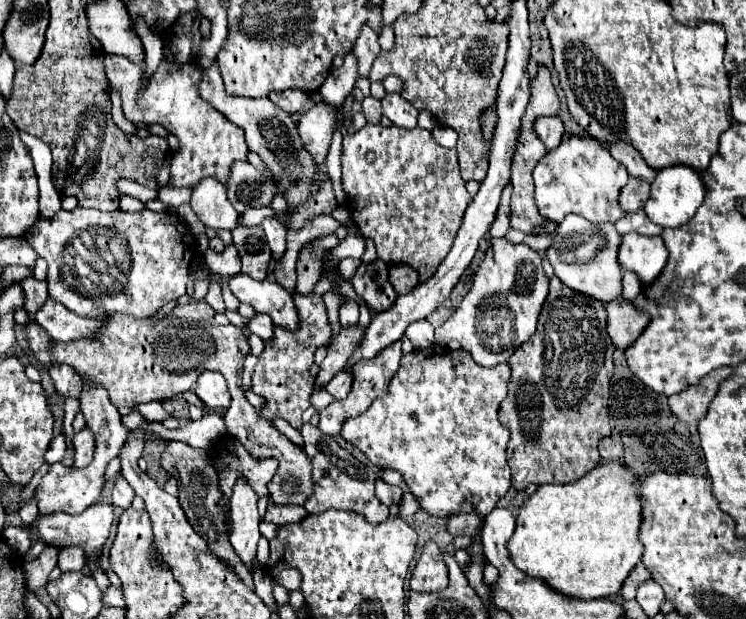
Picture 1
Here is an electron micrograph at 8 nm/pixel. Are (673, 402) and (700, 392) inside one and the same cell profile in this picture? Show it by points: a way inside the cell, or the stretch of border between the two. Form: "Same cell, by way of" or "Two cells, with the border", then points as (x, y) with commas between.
Same cell, by way of (687, 397)

